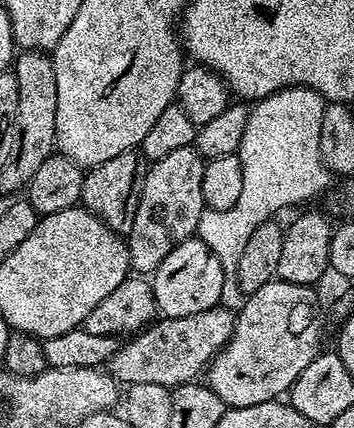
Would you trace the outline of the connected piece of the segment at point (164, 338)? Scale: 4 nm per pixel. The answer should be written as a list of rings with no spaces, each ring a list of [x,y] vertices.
[[[225,306],[200,310],[188,318],[158,318],[130,340],[119,343],[112,358],[104,365],[119,385],[129,386],[145,382],[171,390],[181,384],[197,381],[209,368],[214,355],[230,340],[234,333],[235,313]]]

